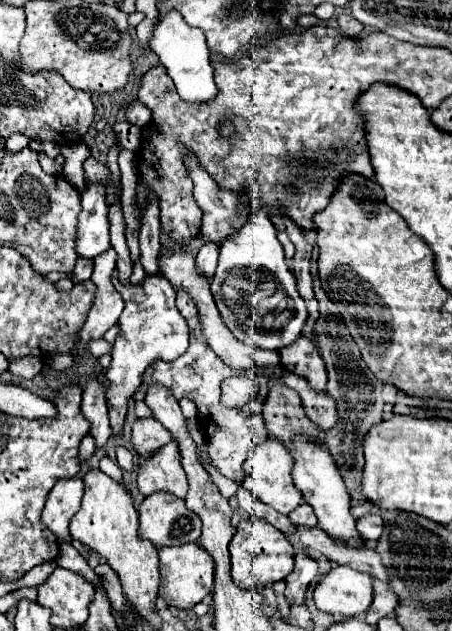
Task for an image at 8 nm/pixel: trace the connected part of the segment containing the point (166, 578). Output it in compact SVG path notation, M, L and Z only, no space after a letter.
M198 543L162 547L160 551L160 597L172 607L190 609L210 595L214 585L214 561Z

